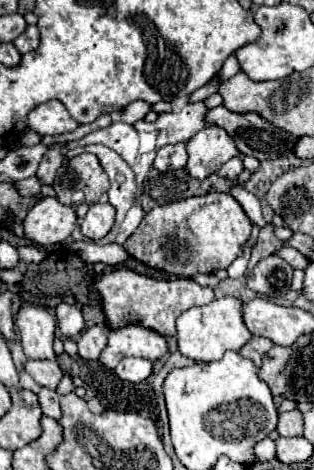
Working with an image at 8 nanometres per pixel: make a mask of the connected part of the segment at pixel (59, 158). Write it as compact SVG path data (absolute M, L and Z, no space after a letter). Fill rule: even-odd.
M53 144L49 146L49 152L45 152L41 164L39 164L39 170L37 170L37 176L45 182L45 184L53 184L53 178L55 178L55 172L59 170L59 166L63 164L63 154L61 154L61 148L65 144Z

